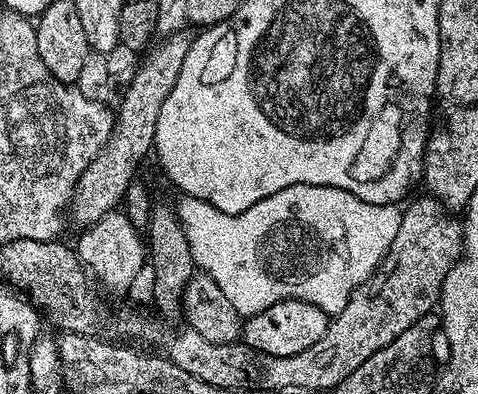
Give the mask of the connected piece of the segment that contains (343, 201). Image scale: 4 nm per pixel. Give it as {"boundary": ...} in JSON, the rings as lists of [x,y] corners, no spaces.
{"boundary":[[[298,184],[297,186],[289,186],[285,190],[277,190],[277,194],[269,194],[269,198],[261,198],[261,202],[249,206],[249,210],[245,210],[241,214],[225,214],[221,210],[209,206],[209,202],[205,202],[201,198],[180,195],[178,199],[179,204],[174,205],[174,210],[185,232],[185,238],[189,242],[194,267],[202,275],[213,278],[213,282],[217,282],[221,294],[225,294],[225,298],[229,298],[229,306],[233,306],[233,310],[237,310],[240,317],[243,318],[253,314],[261,314],[261,310],[265,310],[282,300],[301,300],[304,304],[317,306],[321,311],[326,312],[328,317],[333,318],[338,312],[345,310],[345,306],[351,300],[353,290],[357,290],[357,286],[361,286],[374,274],[376,266],[385,258],[389,246],[393,246],[393,238],[397,238],[397,230],[401,227],[401,218],[403,217],[399,204],[365,202],[340,188],[313,186],[312,184]]]}

